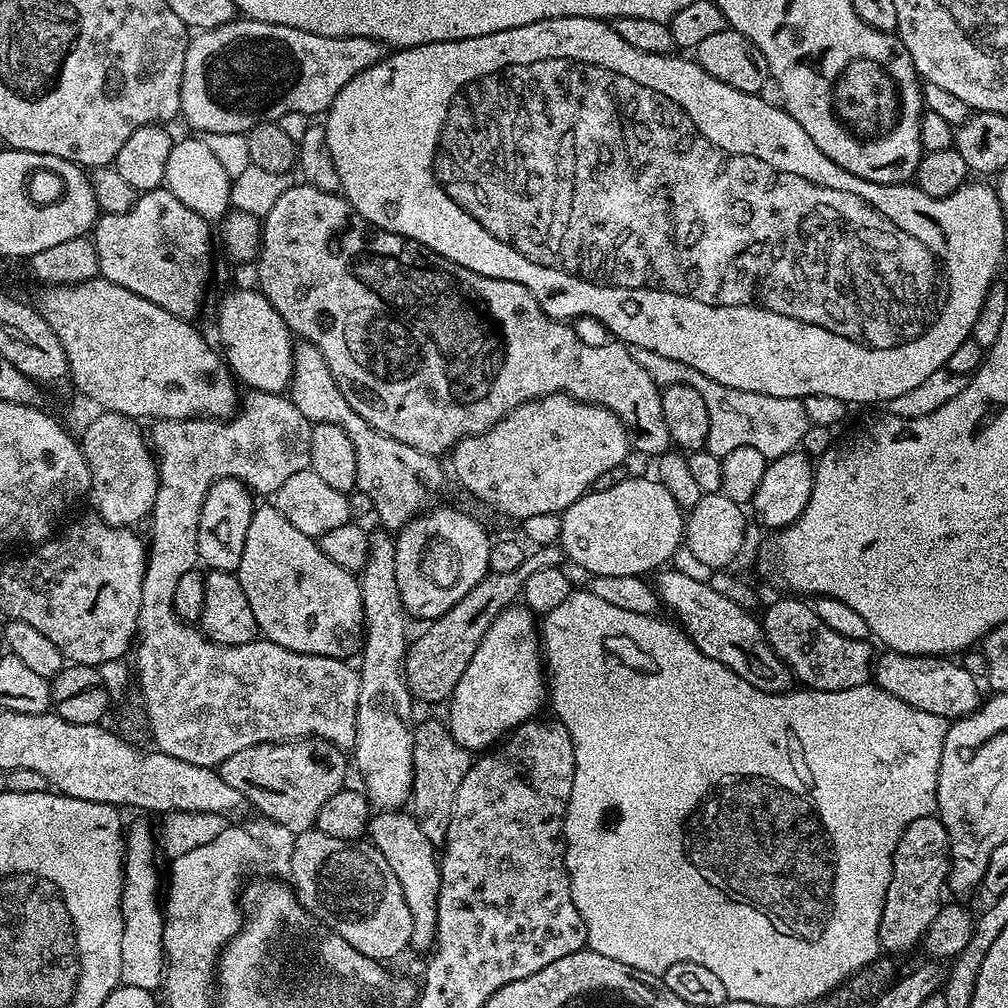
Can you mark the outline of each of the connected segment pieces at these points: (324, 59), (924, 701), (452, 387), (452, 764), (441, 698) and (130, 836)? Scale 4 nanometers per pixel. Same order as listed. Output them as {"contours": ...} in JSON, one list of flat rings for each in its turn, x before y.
{"contours":[[[237,18,229,24,218,26,214,30,196,32,195,35,189,39,188,49,186,50,186,64,182,66,180,116,190,127,197,128,198,131,204,132,200,134,207,134,208,136,213,136,214,134,238,134,239,132,247,134,255,124,259,124,261,121,280,122,283,121,283,116,288,116,291,112,296,116,312,116,308,118,316,118,321,114,327,113,328,108,334,102,334,98,338,98,338,90,342,90,342,86,346,86,346,82,350,82,350,78,362,74,362,70,374,66,379,60,383,60,385,55,385,45,381,44,379,40,358,38,357,36,323,36,322,34,310,34,306,30,298,30,294,26,278,26,274,22]],[[891,650,883,654,874,664,874,683,886,690,886,694,894,694,894,698,902,698,902,702,926,710,926,714,938,714,949,722,968,716,980,707,981,681,968,673,963,663,955,664,955,659,942,656,911,656]],[[293,183,282,194,282,198,274,202,270,214,262,218,259,262,259,291,273,304,274,310,285,320,289,331,297,337,300,335,301,341,314,345,322,354,322,358,326,358,326,366,330,366,330,374,338,390,342,390,342,398,346,398,346,402,350,402,353,410,362,418,366,418,366,422,370,422,374,430,390,438,398,438,398,442,406,442,406,446,414,446,414,450,422,450,437,458,443,457,443,452,445,455,456,445,457,440,490,430,520,404,562,392,565,396,573,396,574,399,587,404,600,404,603,408,609,408,626,426,631,447,635,451,637,448,642,455,658,458,662,453,669,451,672,439,666,426,666,414,662,414,662,389,654,382,654,378,650,378,650,374,646,374,642,366,638,366,637,362,630,358,627,344,587,344,571,328,571,323,553,320,543,312,538,302,526,290,526,286,502,278,483,276,474,270,466,270,466,266,458,266,458,262,442,258,417,240,405,240,403,236,393,232,379,231,364,220,362,214,358,214,352,203,344,199,343,195,318,190,313,184]],[[428,720,425,724,416,724,413,731,413,784,411,793,411,803,417,804,414,808,415,815,418,817,422,826,422,834,430,838,434,845,443,845,448,829,448,813,452,810,452,803,458,794,458,786,462,786,462,778,471,770,474,763,473,753,467,748,463,748,456,739,452,737,451,730,448,729,447,723,436,720]],[[551,544,545,548,529,551,524,557,522,566,510,574,494,574,489,572,458,602,455,608,431,621,424,632,424,652,413,647,404,658,404,681,408,683,408,691,417,701,425,700,428,704,443,705,451,697,454,686,458,686,458,678,462,678,462,670,470,666,470,658,474,658,474,650,486,638,486,630,505,610,513,605,512,600,524,591,526,578,534,574,534,570,558,568,565,563,564,549,559,544]],[[144,824,127,825,126,828,126,847,124,849,124,889,122,890,122,974,121,981,130,986,138,986,142,990,155,993,157,989,163,985,164,973,166,971,166,961,164,958,164,910,162,907,162,880,156,877,156,856,158,857,158,848,154,843,154,832,147,828]]]}

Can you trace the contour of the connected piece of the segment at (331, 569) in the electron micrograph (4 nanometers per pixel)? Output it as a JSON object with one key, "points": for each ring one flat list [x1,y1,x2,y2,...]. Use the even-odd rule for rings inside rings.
{"points":[[274,506,268,508,257,507,250,518,250,530,246,530,246,546,242,546,242,562,235,571,236,577,240,580,242,591,246,599,250,601,250,610,254,610,256,627,263,639,274,642,286,650,294,650,298,654,312,654,314,656,339,656,341,658,351,657,351,652,361,647,364,634,364,611,362,610,362,594,360,593,360,581,353,573,342,570,342,566,334,566,326,554,322,554,319,543,313,537,302,534,282,518,282,514]]}

